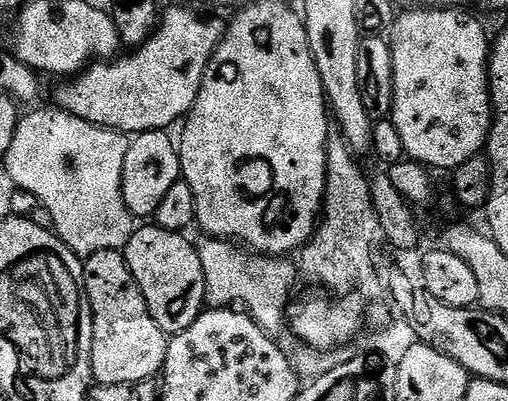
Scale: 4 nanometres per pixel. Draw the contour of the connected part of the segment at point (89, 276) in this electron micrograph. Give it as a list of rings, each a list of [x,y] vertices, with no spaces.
[[[118,249],[97,251],[83,261],[85,300],[93,315],[91,375],[100,385],[137,383],[158,378],[167,358],[168,334],[157,327],[141,287]]]

